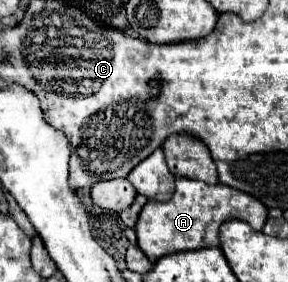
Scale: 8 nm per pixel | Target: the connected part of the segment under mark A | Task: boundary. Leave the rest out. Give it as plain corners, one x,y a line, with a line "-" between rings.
177,177
175,193
169,201
147,201
143,207
135,225
137,245
147,255
147,259
155,263
169,253
219,245
219,227
227,219
243,219
259,231
265,225
267,215
269,211
261,201
239,189
231,189
223,183
209,185
205,181

